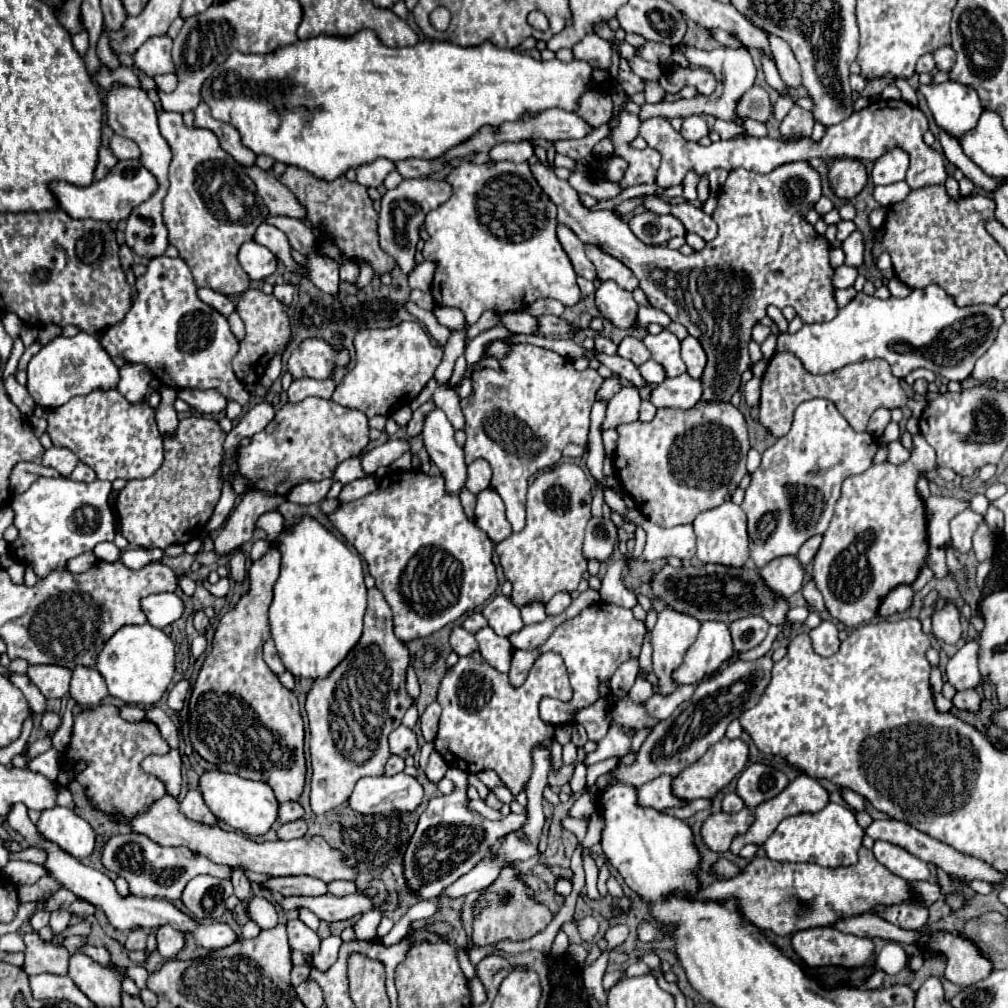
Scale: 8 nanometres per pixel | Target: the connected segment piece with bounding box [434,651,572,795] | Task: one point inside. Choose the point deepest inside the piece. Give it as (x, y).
(486, 723)

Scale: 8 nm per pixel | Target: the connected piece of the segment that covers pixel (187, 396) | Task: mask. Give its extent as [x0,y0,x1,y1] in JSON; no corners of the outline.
[178,391,226,415]

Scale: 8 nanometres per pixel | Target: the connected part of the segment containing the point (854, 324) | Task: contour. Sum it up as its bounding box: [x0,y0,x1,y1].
[778,285,1004,381]

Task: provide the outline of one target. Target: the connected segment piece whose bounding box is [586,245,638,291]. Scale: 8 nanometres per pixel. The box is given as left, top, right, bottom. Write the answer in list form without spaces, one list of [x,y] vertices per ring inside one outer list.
[[[586,245],[586,253],[592,259],[592,263],[596,265],[600,281],[612,279],[618,283],[618,287],[622,287],[626,291],[634,291],[638,287],[638,279],[634,277],[634,273],[628,267],[624,267],[618,259],[614,259],[614,257],[606,255],[604,251],[590,247],[590,245]]]

